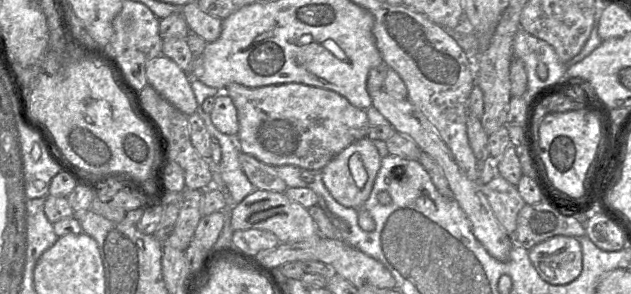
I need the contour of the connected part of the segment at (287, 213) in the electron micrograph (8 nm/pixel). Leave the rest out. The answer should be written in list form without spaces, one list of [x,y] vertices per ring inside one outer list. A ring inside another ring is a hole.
[[[256,190],[229,210],[230,225],[234,231],[260,229],[272,232],[281,243],[304,241],[319,235],[318,227],[308,209],[288,199],[284,193]]]

